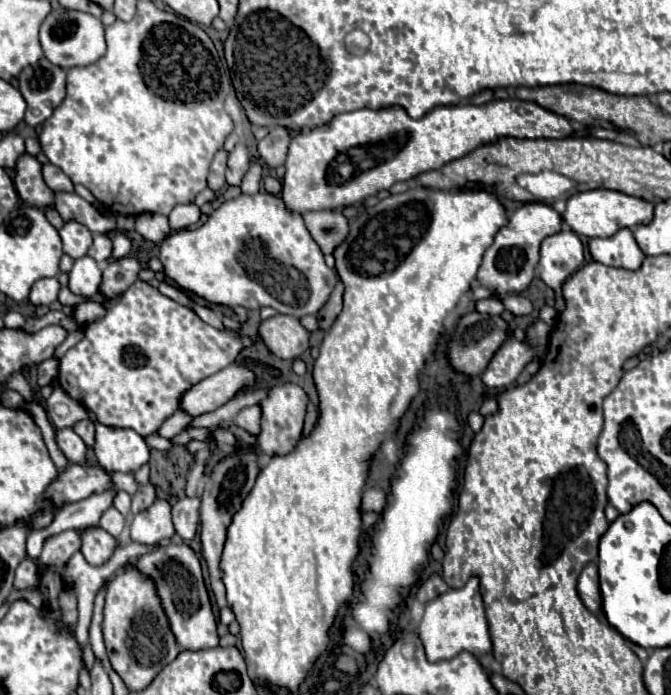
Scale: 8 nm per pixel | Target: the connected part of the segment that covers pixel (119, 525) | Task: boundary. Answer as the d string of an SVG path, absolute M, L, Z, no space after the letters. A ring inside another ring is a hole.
M115 507L107 509L107 511L103 513L101 521L99 521L99 527L103 527L105 531L109 531L115 539L121 535L121 531L123 531L123 527L125 527L125 525L127 525L125 515L121 515Z

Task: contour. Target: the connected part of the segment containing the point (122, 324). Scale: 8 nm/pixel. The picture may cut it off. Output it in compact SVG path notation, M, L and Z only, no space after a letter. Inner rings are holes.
M135 281L123 293L121 301L105 313L105 317L83 325L83 339L59 359L57 379L69 397L97 415L101 425L129 427L141 437L149 437L159 431L165 419L179 411L179 397L183 397L191 385L197 385L235 363L241 351L251 345L251 337L233 329L215 329L187 307L159 293L157 287L151 287L145 281Z

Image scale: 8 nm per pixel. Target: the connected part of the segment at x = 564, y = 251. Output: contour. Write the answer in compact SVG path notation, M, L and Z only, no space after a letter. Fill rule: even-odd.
M563 227L559 233L543 239L537 273L554 290L556 295L554 308L558 313L565 308L561 285L581 265L583 265L583 243L569 227Z

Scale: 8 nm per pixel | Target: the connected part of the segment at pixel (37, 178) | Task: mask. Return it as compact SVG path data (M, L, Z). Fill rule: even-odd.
M25 153L17 161L15 171L17 171L15 187L17 187L17 193L23 199L23 203L39 207L39 209L53 205L53 191L45 185L43 177L41 177L41 163L35 157Z

